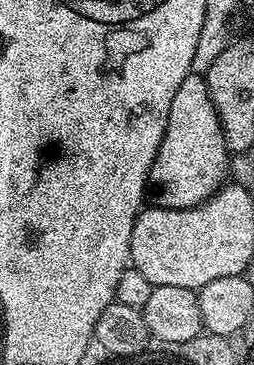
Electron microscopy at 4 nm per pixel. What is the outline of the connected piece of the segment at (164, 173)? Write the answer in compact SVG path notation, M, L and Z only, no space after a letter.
M189 73L181 80L181 88L169 104L169 120L165 124L165 136L157 148L153 168L149 168L147 185L154 205L178 210L192 210L208 202L229 174L229 151L217 116L213 100L209 96L206 77Z

